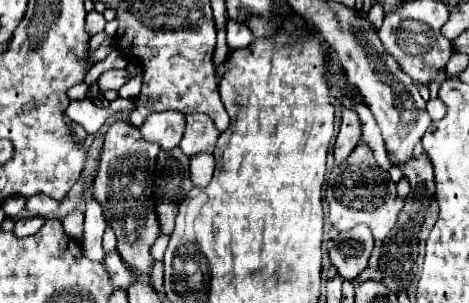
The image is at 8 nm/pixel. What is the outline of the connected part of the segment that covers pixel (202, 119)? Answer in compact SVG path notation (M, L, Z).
M203 113L187 115L185 131L179 147L183 153L213 153L217 137L219 137L219 131L215 129L213 121L207 115Z

